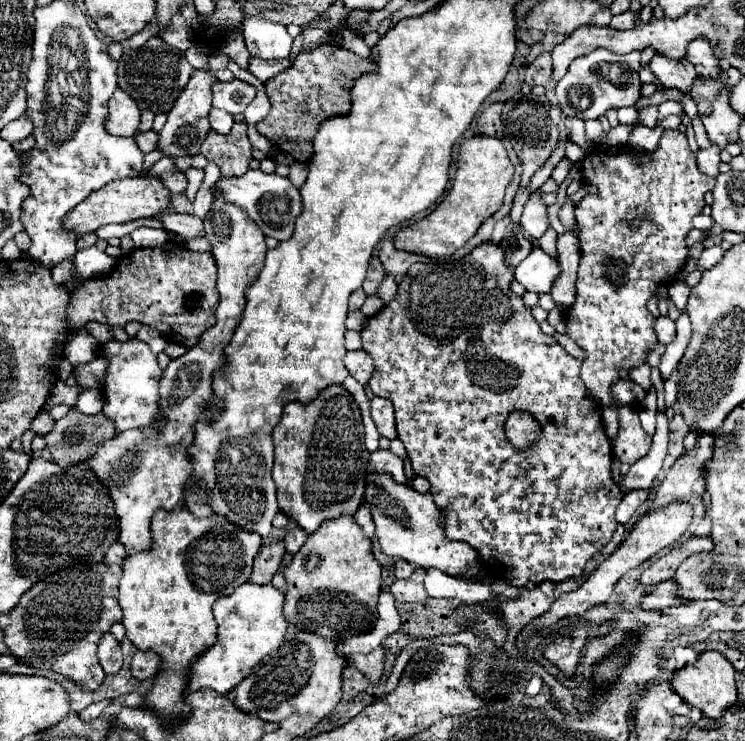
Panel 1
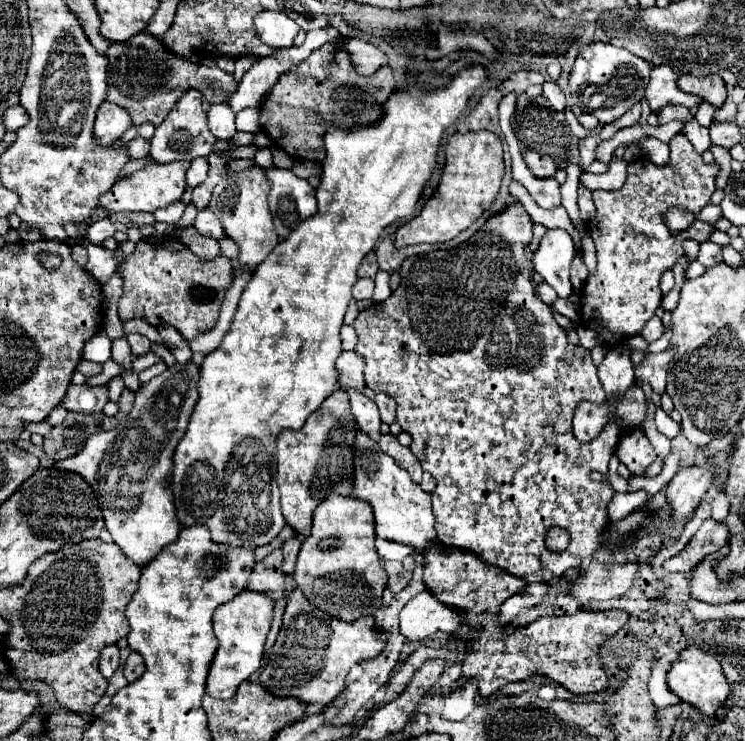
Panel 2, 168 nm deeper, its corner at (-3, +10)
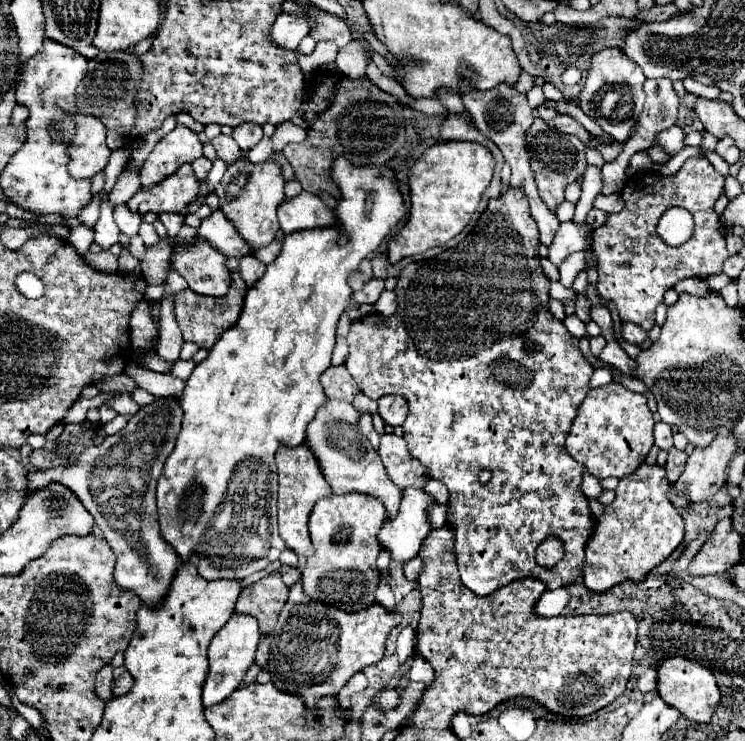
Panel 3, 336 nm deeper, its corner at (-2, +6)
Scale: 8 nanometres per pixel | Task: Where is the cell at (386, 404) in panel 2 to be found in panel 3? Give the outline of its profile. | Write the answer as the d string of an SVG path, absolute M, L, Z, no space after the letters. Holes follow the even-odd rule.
M393 394L393 396L383 396L377 400L379 402L379 414L383 418L385 424L389 426L401 426L405 422L405 416L407 416L407 402Z

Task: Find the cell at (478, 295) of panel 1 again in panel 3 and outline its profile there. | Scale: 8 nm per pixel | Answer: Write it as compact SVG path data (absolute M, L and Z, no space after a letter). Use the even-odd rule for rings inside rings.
M511 188L509 192L501 194L495 200L489 200L489 208L481 214L477 220L475 228L455 246L445 250L443 254L419 262L409 262L395 286L397 294L397 312L391 316L383 314L367 314L351 324L351 332L347 336L349 340L349 356L347 356L347 370L355 378L359 390L363 390L365 396L371 400L379 400L385 394L399 394L407 400L409 404L409 414L407 420L403 422L403 438L407 442L407 448L411 456L415 456L431 474L431 478L443 482L449 490L449 502L447 502L447 526L455 534L455 556L457 556L457 566L463 584L473 590L477 596L487 596L495 592L497 588L519 580L519 578L539 578L545 582L547 590L555 590L561 586L567 586L575 582L581 576L583 562L585 562L585 546L595 530L595 518L589 508L589 500L581 490L583 482L583 472L587 470L581 462L573 460L569 452L565 450L565 438L569 434L569 426L577 414L577 406L583 402L587 396L589 388L589 378L593 376L593 366L585 360L577 346L577 338L567 332L561 320L557 320L549 308L549 280L543 274L539 266L539 234L537 234L537 224L533 222L533 216L529 214L529 204L525 202L525 194L521 190ZM483 470L491 472L491 480L487 484L479 482L479 474ZM557 536L565 542L565 556L553 566L553 568L543 568L535 562L535 550L537 546L549 538Z

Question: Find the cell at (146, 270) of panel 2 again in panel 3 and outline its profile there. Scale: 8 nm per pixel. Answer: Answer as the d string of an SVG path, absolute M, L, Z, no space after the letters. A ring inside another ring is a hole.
M233 272L229 292L225 296L219 296L219 298L201 296L201 294L189 290L189 288L177 292L175 294L175 320L177 320L177 324L183 332L183 340L185 342L195 342L199 348L209 350L217 342L217 338L237 322L239 312L243 308L245 292L247 292L247 284L245 284L245 280L241 278L239 272Z

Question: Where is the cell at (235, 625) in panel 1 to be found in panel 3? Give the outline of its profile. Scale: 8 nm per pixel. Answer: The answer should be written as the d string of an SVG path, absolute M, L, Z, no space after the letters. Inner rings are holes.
M237 612L213 636L209 644L209 674L203 684L203 706L213 706L217 702L223 702L239 688L249 666L255 662L255 650L257 650L259 638L261 638L261 632L259 632L257 618L251 614L237 614Z

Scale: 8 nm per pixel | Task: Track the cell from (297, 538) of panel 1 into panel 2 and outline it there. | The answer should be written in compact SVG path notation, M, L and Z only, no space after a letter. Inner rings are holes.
M294 536L292 540L288 540L288 542L282 546L282 554L284 554L282 570L284 570L284 574L288 574L288 576L294 574L294 566L296 566L298 550L300 550L300 536Z

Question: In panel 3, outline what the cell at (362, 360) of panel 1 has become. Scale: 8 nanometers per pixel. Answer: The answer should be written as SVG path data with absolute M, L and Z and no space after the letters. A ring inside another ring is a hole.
M329 366L321 376L321 386L325 388L325 396L331 400L353 402L355 394L359 394L357 384L345 366Z

